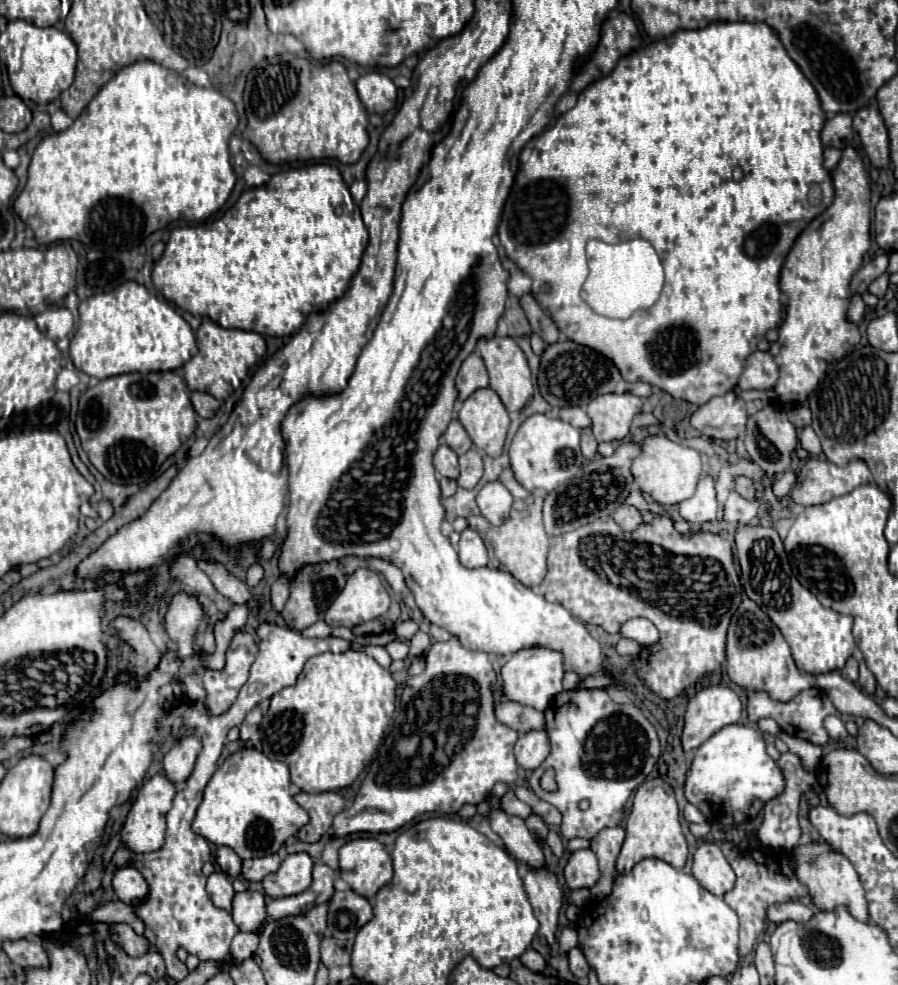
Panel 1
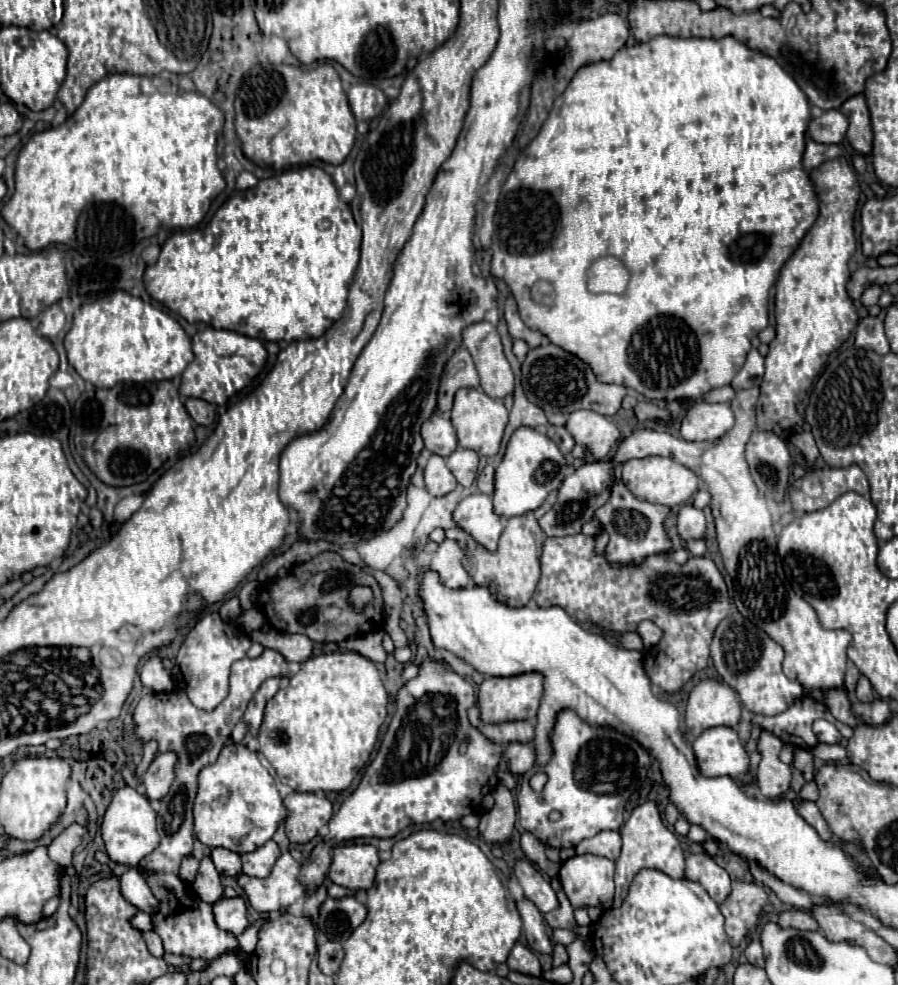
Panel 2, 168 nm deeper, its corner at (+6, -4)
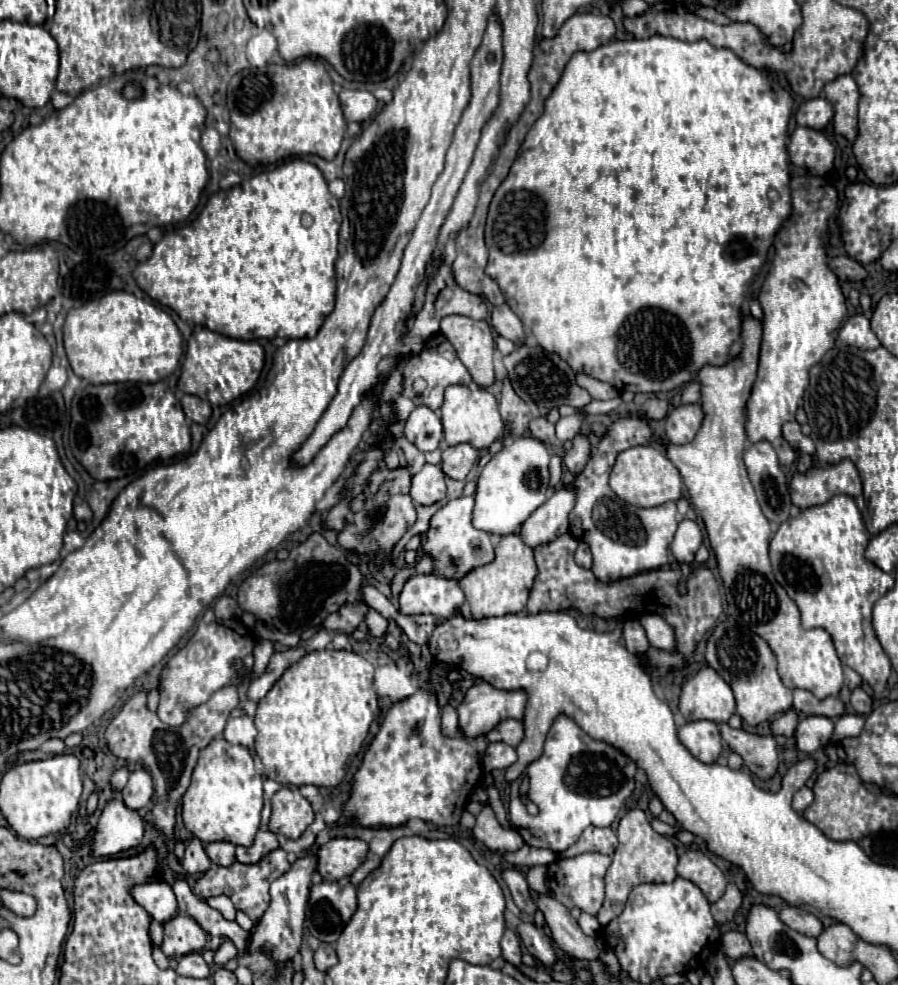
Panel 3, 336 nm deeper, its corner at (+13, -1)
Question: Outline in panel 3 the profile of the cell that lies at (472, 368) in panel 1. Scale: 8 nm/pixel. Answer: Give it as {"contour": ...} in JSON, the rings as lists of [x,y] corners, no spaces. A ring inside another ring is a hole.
{"contour":[[[434,336],[430,340],[430,344],[426,346],[426,350],[420,354],[420,356],[414,356],[406,362],[404,366],[404,380],[402,380],[402,394],[406,394],[414,404],[420,404],[420,406],[428,406],[432,410],[438,410],[442,406],[442,398],[444,398],[444,390],[452,384],[464,384],[464,386],[470,386],[472,382],[472,376],[468,374],[466,366],[462,364],[462,360],[458,358],[454,346],[442,336]]]}

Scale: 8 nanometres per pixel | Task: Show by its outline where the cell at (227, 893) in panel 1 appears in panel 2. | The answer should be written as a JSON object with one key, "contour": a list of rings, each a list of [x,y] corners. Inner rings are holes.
{"contour":[[[211,857],[201,859],[199,873],[197,873],[197,879],[193,883],[193,889],[201,901],[215,903],[217,899],[221,899],[223,887],[221,887],[221,879],[219,879],[219,873],[217,873]]]}

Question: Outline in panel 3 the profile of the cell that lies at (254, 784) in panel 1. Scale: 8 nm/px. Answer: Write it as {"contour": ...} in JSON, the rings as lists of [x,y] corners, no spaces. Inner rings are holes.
{"contour":[[[216,738],[202,750],[198,764],[192,772],[190,788],[182,798],[182,820],[186,830],[208,842],[230,842],[240,846],[250,846],[260,828],[260,814],[264,806],[262,776],[256,772],[256,764],[244,746]]]}

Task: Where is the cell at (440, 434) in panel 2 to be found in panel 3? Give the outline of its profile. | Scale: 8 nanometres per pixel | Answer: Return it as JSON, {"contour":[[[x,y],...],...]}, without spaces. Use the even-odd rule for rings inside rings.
{"contour":[[[416,406],[406,420],[404,436],[422,452],[436,450],[444,438],[442,422],[428,406]]]}

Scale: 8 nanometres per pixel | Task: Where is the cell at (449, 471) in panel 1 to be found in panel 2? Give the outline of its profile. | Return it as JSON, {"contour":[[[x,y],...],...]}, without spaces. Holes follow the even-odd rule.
{"contour":[[[431,455],[425,467],[425,487],[433,497],[443,497],[457,487],[457,481],[453,473],[447,469],[443,457]]]}

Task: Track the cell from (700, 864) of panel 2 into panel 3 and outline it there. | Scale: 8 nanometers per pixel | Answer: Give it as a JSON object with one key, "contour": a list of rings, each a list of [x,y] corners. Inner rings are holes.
{"contour":[[[688,850],[680,856],[676,872],[678,876],[694,882],[706,894],[708,902],[716,902],[728,884],[722,870],[700,850]]]}

